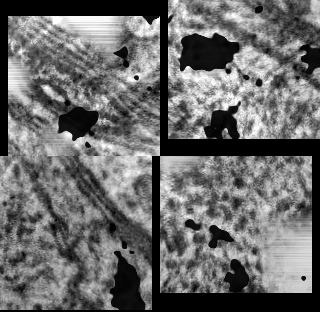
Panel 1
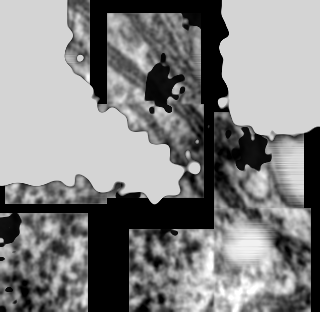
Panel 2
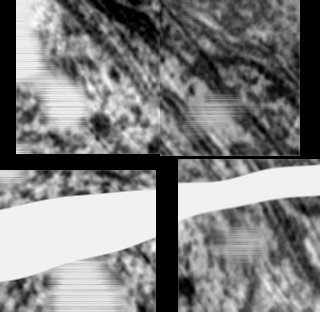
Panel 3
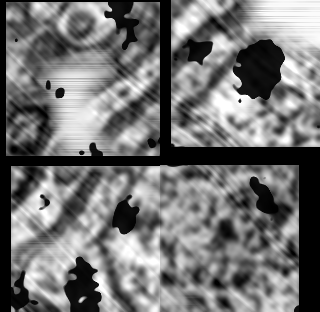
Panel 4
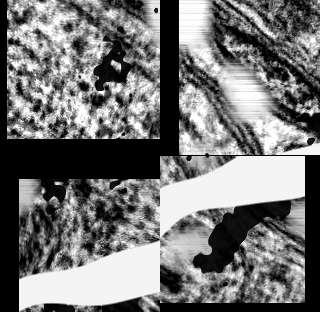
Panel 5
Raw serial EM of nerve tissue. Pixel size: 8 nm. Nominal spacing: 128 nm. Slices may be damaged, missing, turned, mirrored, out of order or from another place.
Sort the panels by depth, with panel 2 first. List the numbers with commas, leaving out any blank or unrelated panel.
2, 4, 3, 5, 1

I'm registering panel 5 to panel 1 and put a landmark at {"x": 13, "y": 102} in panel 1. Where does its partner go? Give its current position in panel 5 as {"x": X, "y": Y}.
{"x": 188, "y": 56}

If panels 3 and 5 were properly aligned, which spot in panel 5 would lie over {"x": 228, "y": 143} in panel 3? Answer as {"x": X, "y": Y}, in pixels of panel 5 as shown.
{"x": 259, "y": 130}

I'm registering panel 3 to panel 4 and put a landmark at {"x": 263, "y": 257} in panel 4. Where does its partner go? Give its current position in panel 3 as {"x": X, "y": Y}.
{"x": 29, "y": 295}

